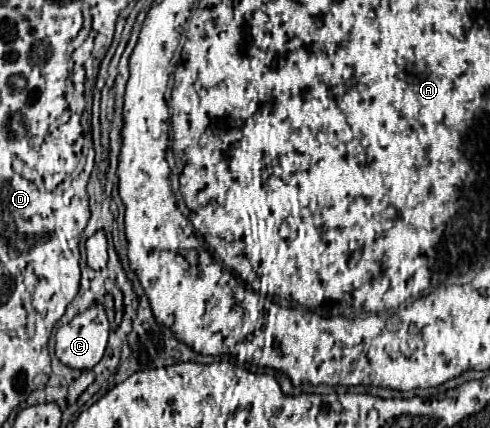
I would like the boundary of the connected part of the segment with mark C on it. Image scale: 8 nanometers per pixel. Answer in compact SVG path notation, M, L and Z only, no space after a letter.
M95 305L79 313L69 325L57 329L55 355L71 369L93 369L105 351L109 337L109 321L105 311Z

